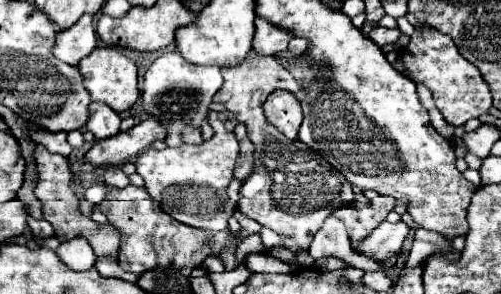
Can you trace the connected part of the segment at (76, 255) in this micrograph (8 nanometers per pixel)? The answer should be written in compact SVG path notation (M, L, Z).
M73 238L73 240L61 242L61 246L57 248L57 256L61 258L61 262L65 262L71 270L77 270L77 272L89 270L95 264L95 254L85 238Z

